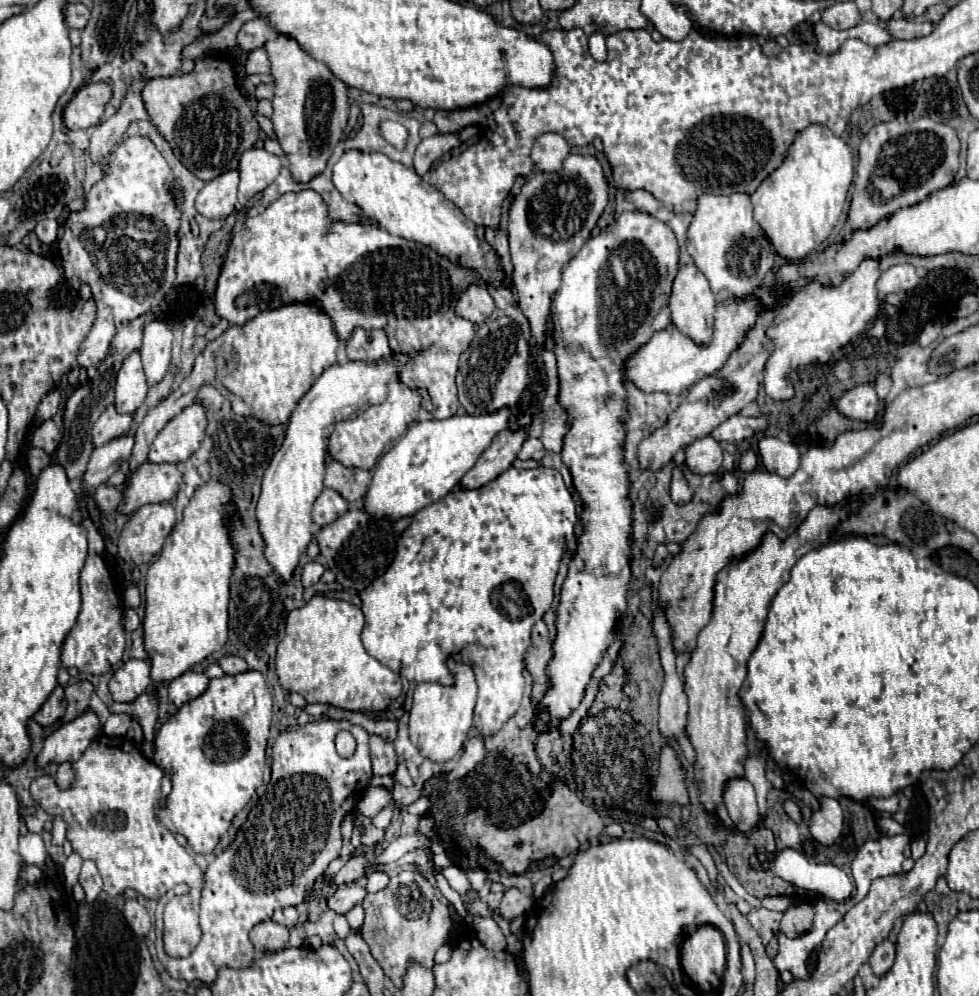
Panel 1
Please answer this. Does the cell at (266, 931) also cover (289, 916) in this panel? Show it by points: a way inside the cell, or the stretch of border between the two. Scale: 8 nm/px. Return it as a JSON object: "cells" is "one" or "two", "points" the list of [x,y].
{"cells":"two","points":[[272,919],[275,922],[277,922],[277,924],[282,924],[283,926],[286,926],[289,929]]}

